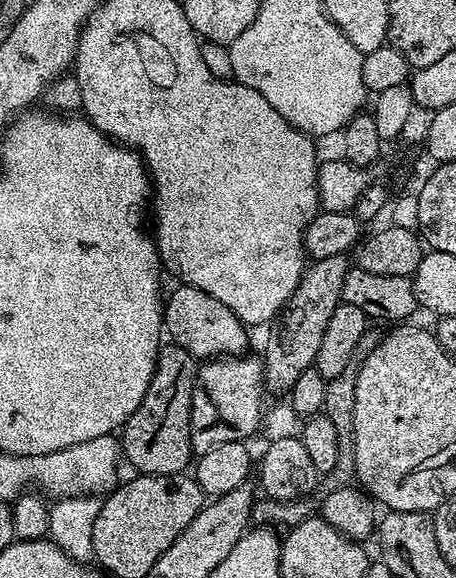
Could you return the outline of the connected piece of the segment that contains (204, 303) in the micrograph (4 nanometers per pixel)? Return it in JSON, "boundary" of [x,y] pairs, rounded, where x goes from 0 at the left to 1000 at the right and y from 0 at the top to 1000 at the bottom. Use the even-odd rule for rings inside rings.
{"boundary":[[[406,491],[384,493],[384,502],[362,510],[355,555],[362,576],[399,606],[410,606],[432,623],[478,623],[489,616],[522,616],[539,599],[542,566],[482,519],[456,512],[439,498]]]}

